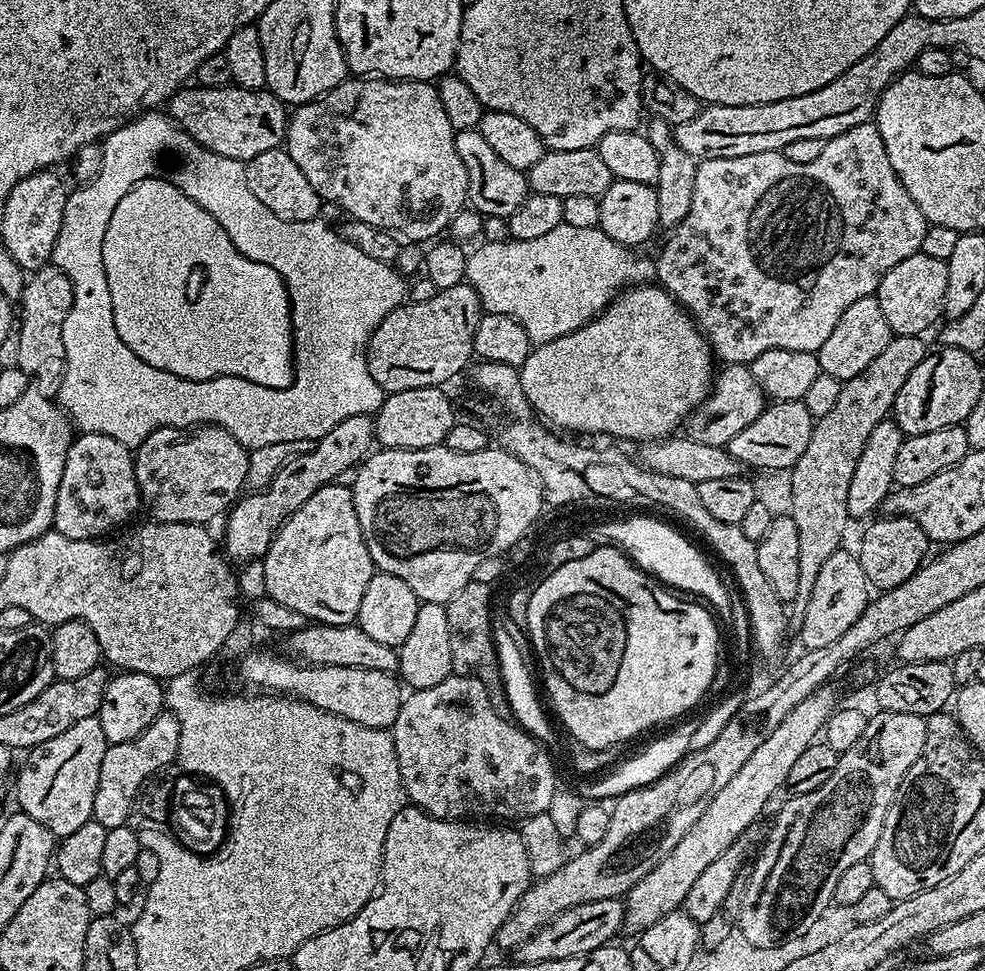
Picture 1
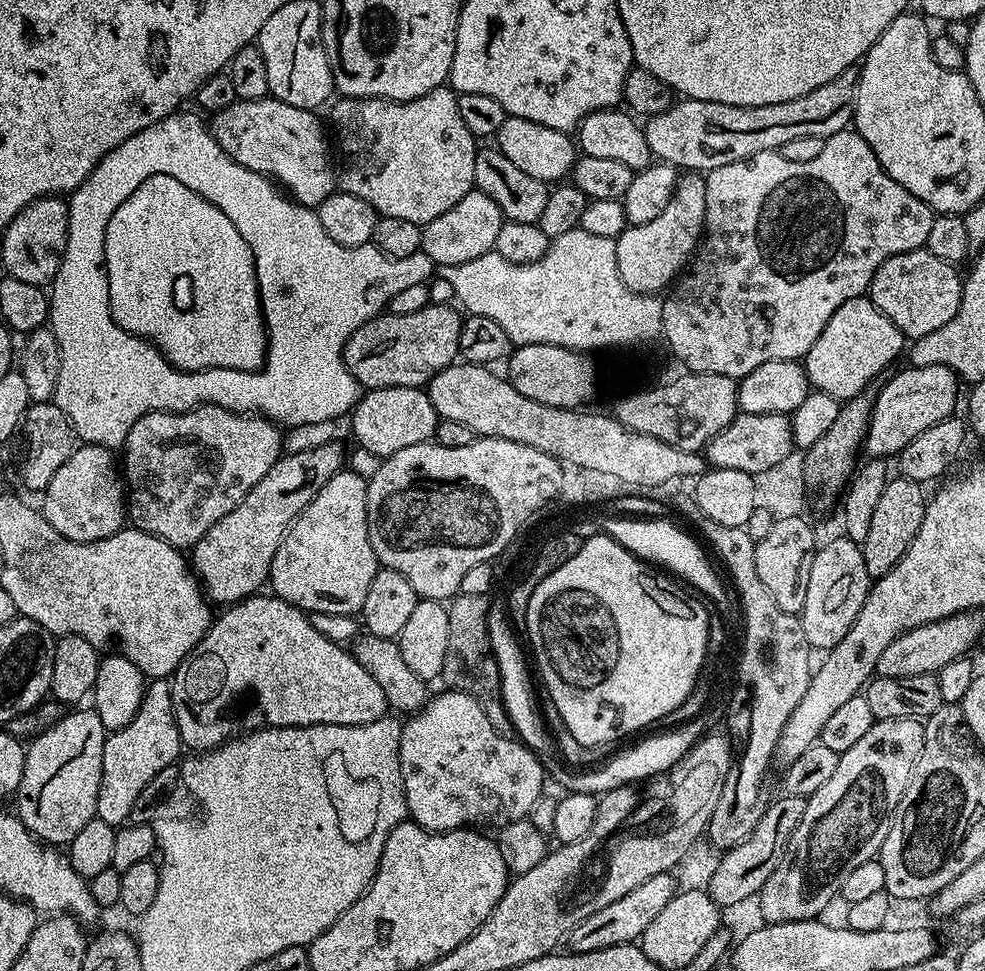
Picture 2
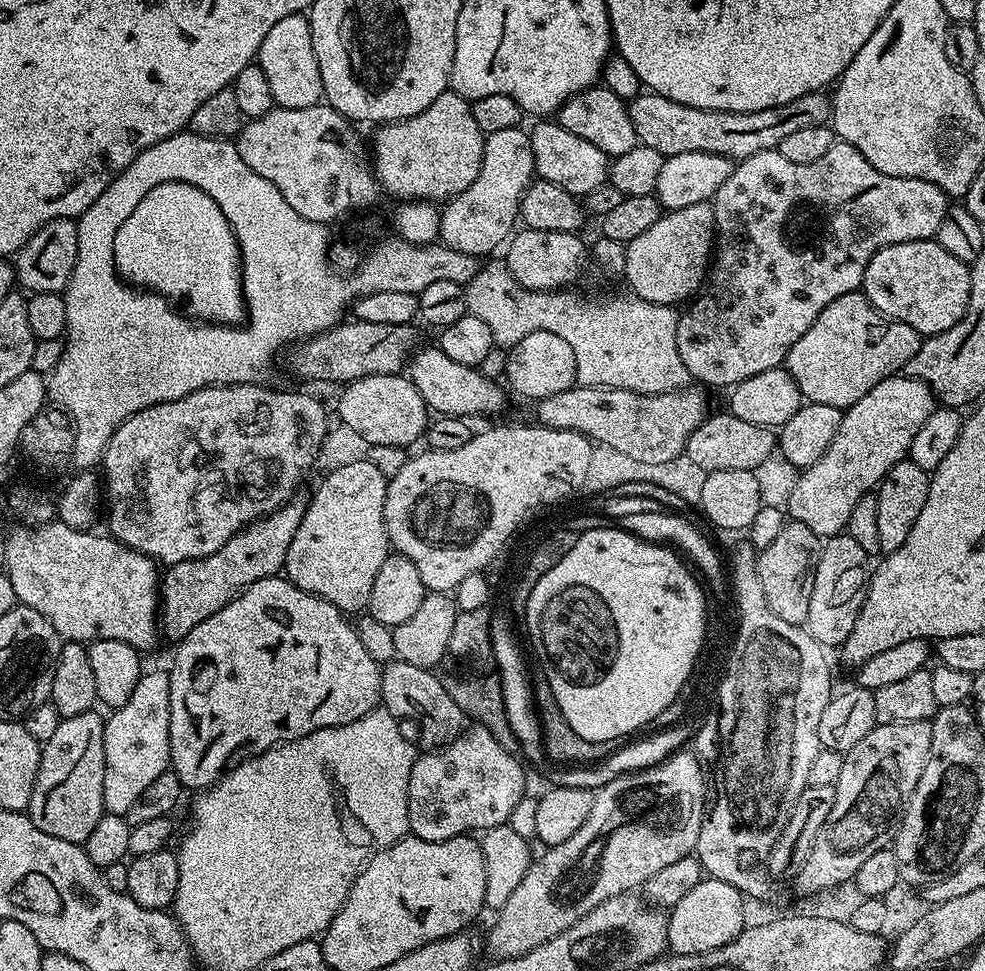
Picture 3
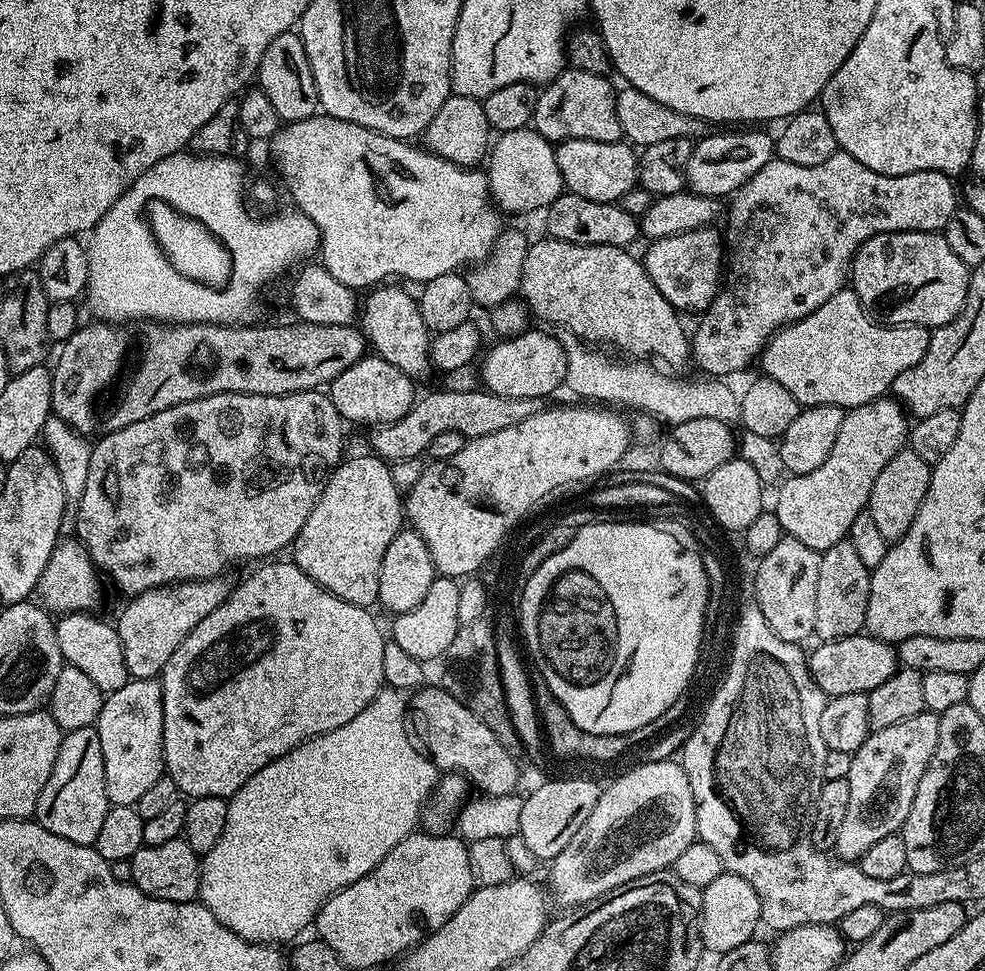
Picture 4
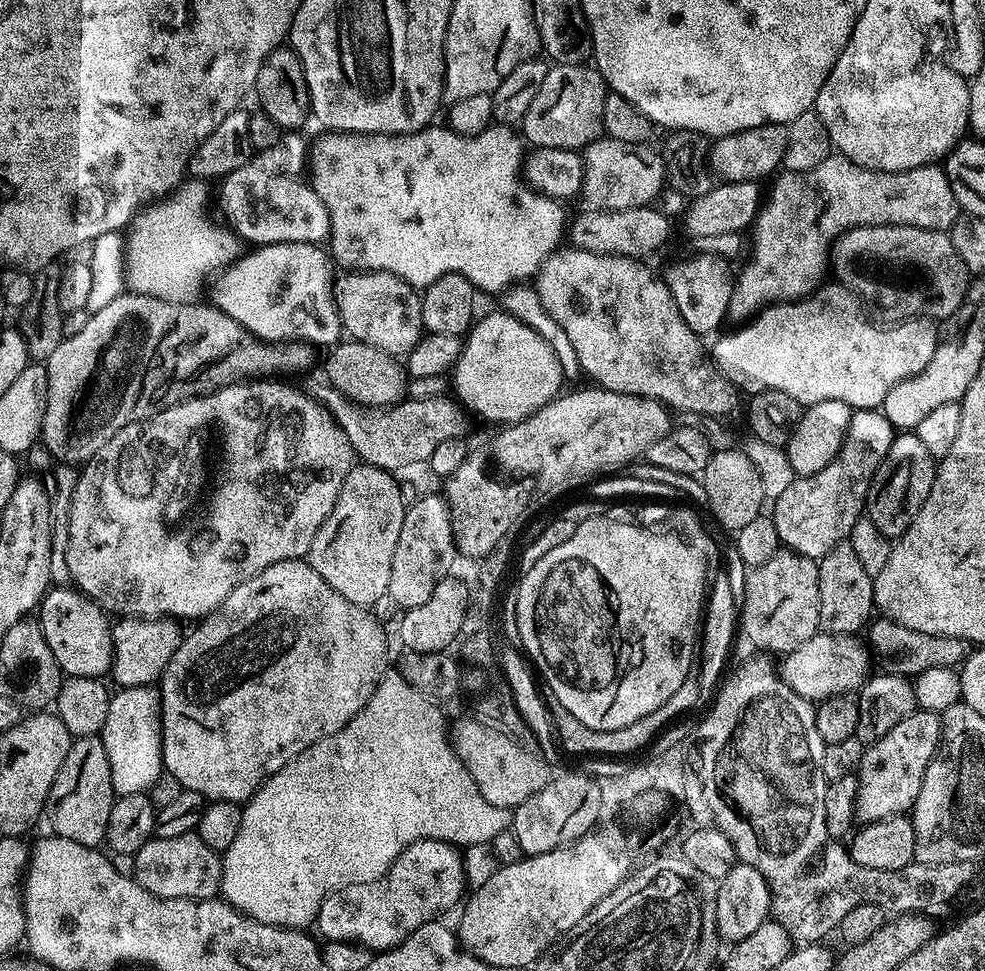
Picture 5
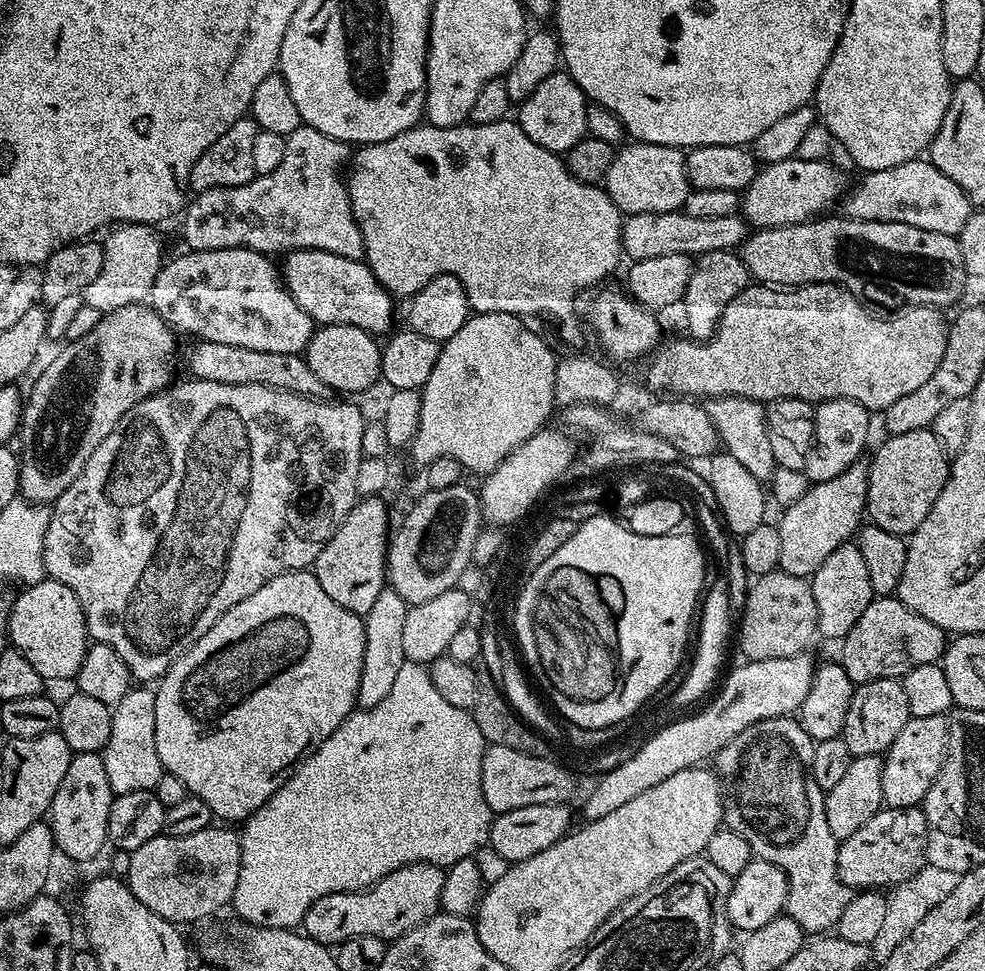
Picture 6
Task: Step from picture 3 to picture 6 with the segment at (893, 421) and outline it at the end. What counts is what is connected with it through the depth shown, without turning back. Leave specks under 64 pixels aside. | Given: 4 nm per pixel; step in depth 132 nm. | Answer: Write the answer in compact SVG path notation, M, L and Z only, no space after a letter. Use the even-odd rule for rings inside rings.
M854 463L846 470L842 470L838 478L830 478L830 482L818 482L809 486L806 494L798 498L798 502L783 509L784 517L778 520L782 534L779 571L811 578L818 570L818 566L822 566L822 562L826 562L826 558L830 558L830 554L838 550L838 546L849 543L859 533L867 507L867 463Z

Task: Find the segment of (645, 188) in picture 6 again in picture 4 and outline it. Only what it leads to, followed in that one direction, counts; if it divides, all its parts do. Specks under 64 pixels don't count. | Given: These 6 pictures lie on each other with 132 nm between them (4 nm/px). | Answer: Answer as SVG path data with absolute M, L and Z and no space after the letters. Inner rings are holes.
M561 140L555 145L555 150L565 189L582 198L590 198L590 202L614 204L637 187L638 156L633 145L627 142Z

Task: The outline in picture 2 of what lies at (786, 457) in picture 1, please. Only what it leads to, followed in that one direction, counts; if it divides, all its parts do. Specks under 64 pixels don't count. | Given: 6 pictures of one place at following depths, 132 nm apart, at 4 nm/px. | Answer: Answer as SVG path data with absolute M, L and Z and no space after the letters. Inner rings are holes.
M740 412L708 443L706 460L713 468L742 470L753 474L777 466L794 451L792 422L782 414L746 414Z

